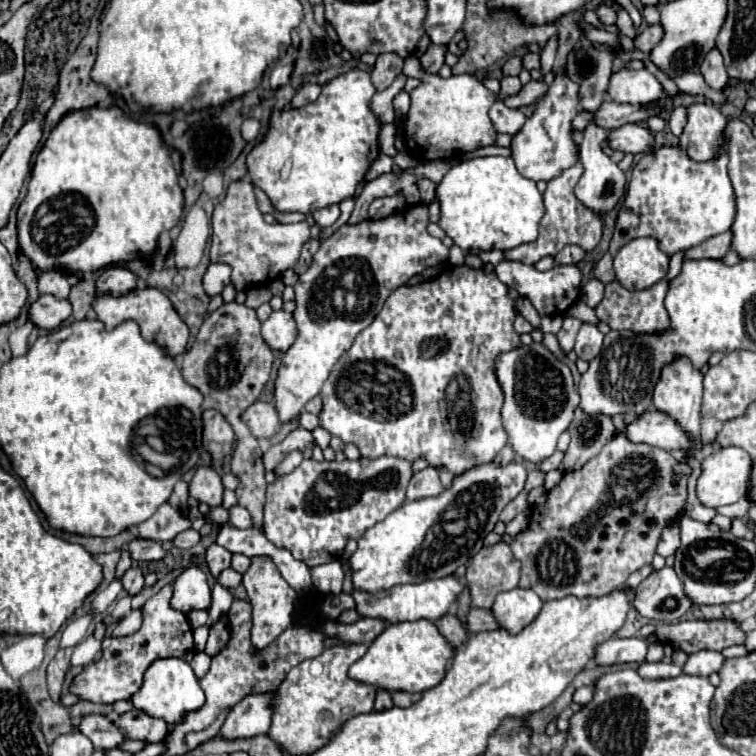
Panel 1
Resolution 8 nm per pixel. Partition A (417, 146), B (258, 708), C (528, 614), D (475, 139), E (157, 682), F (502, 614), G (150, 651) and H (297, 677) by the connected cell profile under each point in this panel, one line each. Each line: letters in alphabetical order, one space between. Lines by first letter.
A D
B
C F
E
G
H

